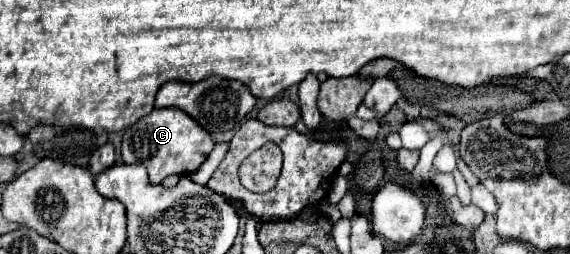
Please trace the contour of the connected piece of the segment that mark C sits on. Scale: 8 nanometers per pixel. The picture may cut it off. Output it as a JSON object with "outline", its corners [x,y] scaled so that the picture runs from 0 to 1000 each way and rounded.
{"outline":[[[270,429],[253,469],[221,508],[214,547],[218,642],[246,642],[260,665],[263,720],[277,728],[295,689],[340,681],[375,587],[375,547],[358,500],[351,500],[333,453],[316,429]]]}

